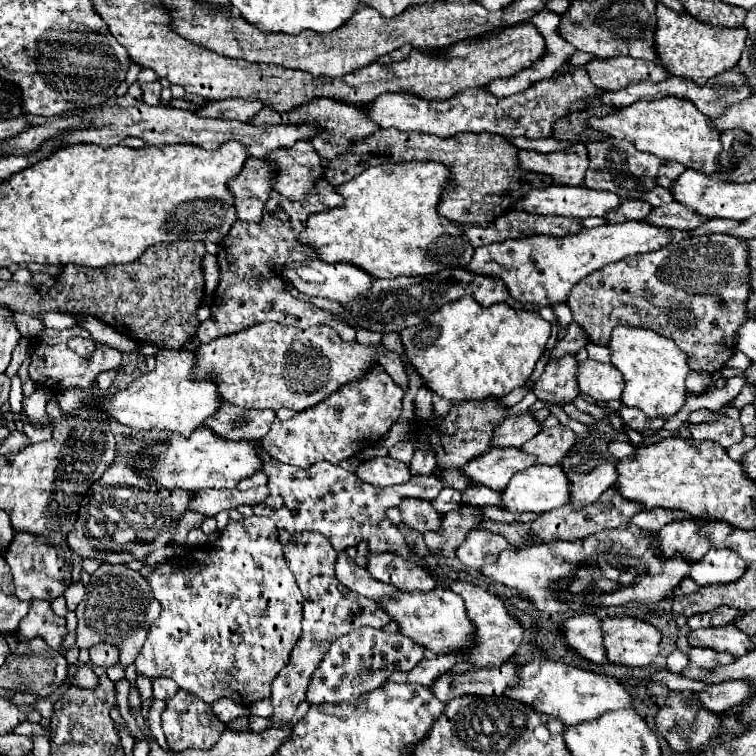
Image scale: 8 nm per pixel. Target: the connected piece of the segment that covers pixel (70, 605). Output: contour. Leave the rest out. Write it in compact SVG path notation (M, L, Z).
M71 583L69 589L67 589L67 593L63 593L63 597L65 597L65 601L67 601L67 609L69 609L69 611L75 611L77 605L81 603L83 595L85 595L83 583Z

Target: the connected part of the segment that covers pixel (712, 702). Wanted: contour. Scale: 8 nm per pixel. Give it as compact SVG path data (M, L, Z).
M727 681L723 685L711 685L697 693L699 703L711 713L723 713L739 707L751 695L749 681Z

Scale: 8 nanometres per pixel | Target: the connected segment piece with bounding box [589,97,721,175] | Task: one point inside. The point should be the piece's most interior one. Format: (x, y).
(674, 130)

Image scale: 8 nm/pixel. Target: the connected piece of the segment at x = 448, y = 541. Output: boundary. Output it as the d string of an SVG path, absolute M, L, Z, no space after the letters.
M463 505L447 515L443 515L443 529L439 533L425 533L425 545L433 553L443 553L443 551L455 551L459 543L465 539L465 535L475 527L475 523L483 521L481 515L475 515L473 505Z

